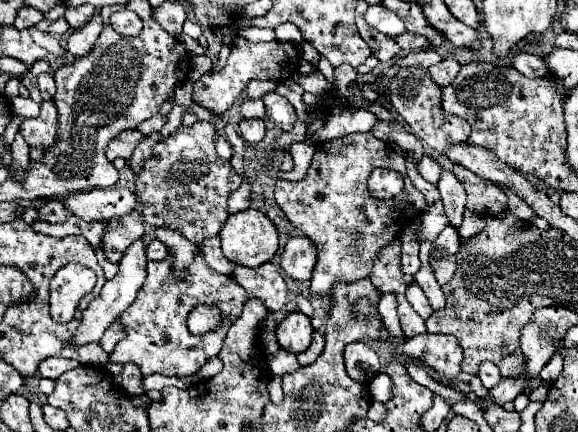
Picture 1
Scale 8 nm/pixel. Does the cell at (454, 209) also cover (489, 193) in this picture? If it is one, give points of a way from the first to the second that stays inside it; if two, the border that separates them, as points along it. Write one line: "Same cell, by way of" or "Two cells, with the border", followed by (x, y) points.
Two cells, with the border (453, 170), (453, 173), (456, 175), (456, 178), (458, 178), (458, 180), (464, 185), (464, 188), (466, 189), (467, 209)

